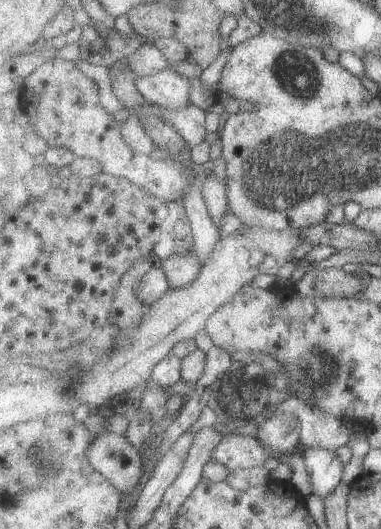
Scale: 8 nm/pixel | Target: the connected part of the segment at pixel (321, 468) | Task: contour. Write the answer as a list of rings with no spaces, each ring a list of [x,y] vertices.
[[[301,447],[305,457],[306,468],[313,486],[313,494],[324,501],[328,500],[334,490],[344,482],[344,462],[336,450],[330,448]]]

